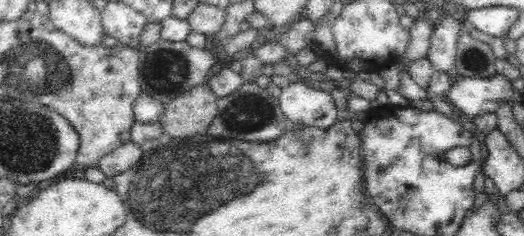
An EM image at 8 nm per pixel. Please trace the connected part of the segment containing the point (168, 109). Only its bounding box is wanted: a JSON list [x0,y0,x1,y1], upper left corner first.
[159,84,218,138]

